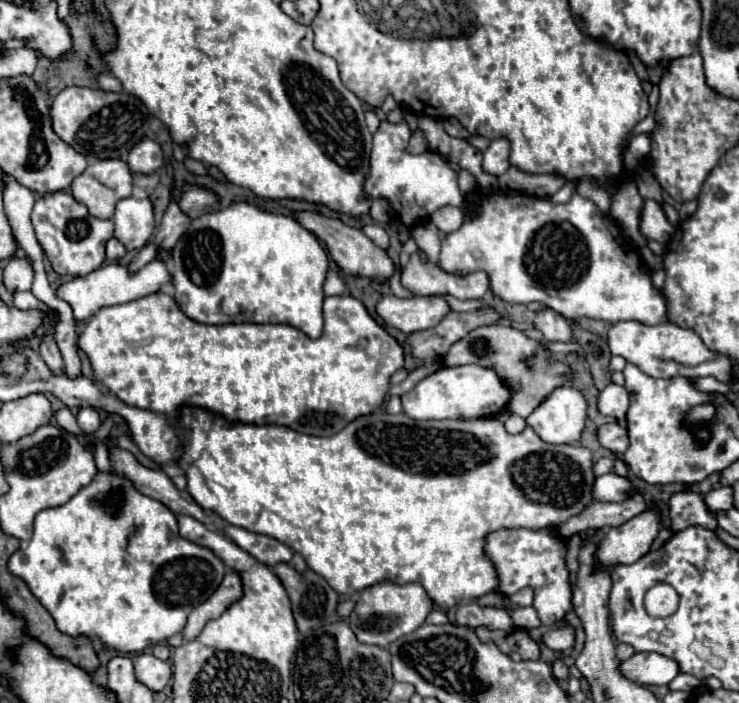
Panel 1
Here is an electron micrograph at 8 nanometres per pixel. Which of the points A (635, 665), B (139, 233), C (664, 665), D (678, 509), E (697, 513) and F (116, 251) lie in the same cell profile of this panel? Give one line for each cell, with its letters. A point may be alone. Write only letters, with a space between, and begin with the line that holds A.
A C
B
D E
F

